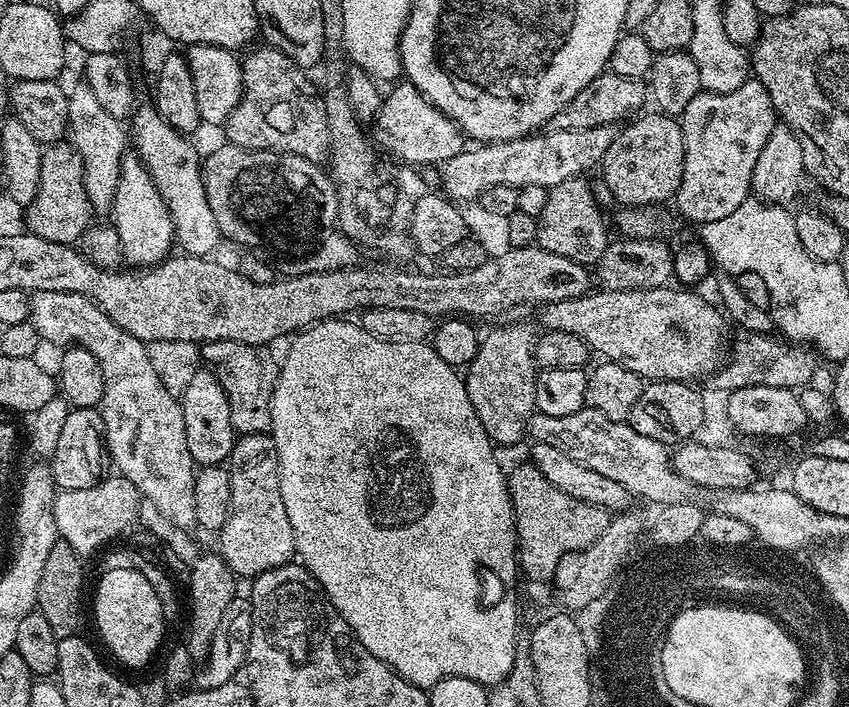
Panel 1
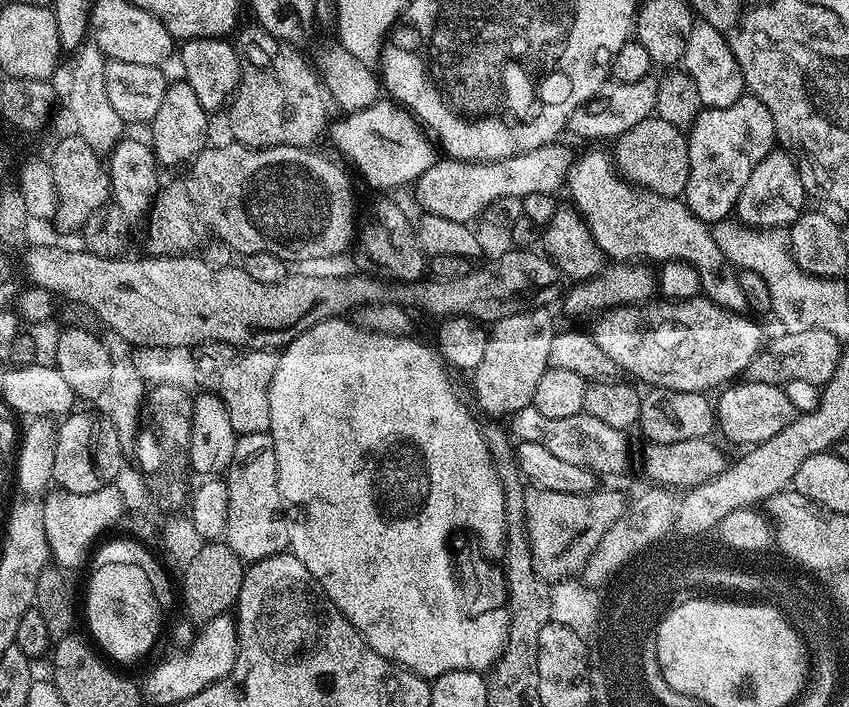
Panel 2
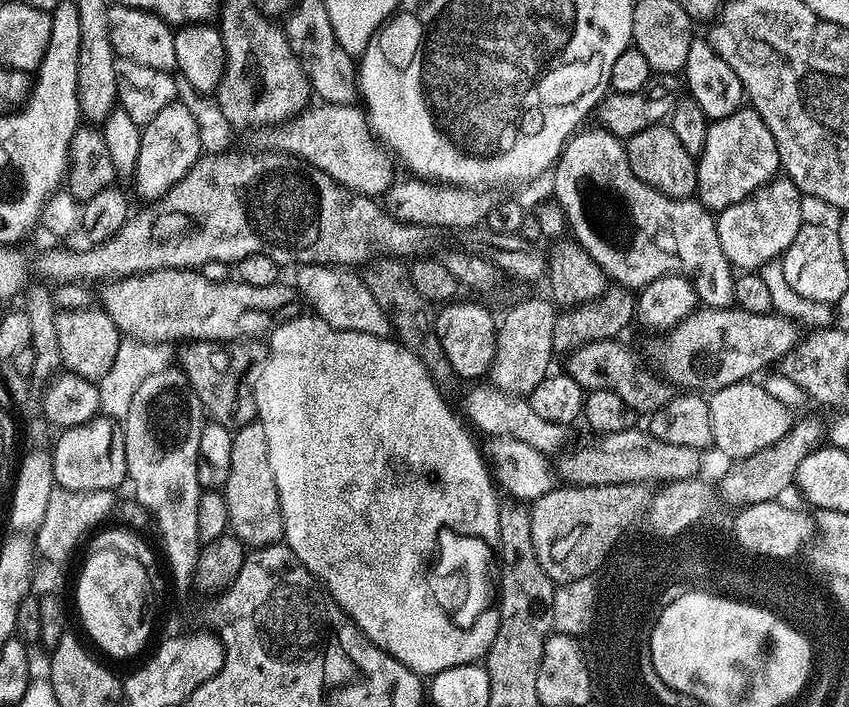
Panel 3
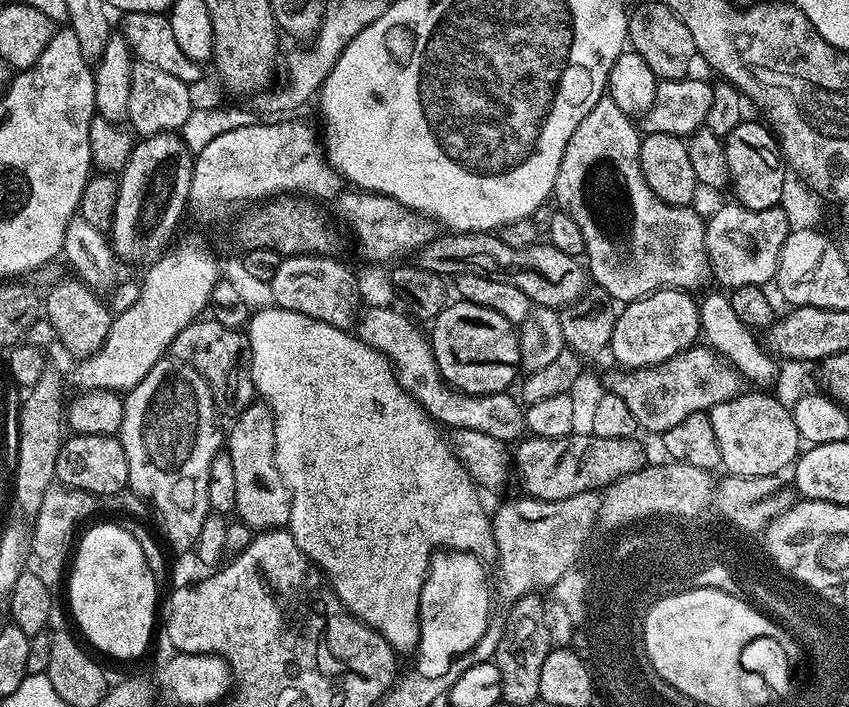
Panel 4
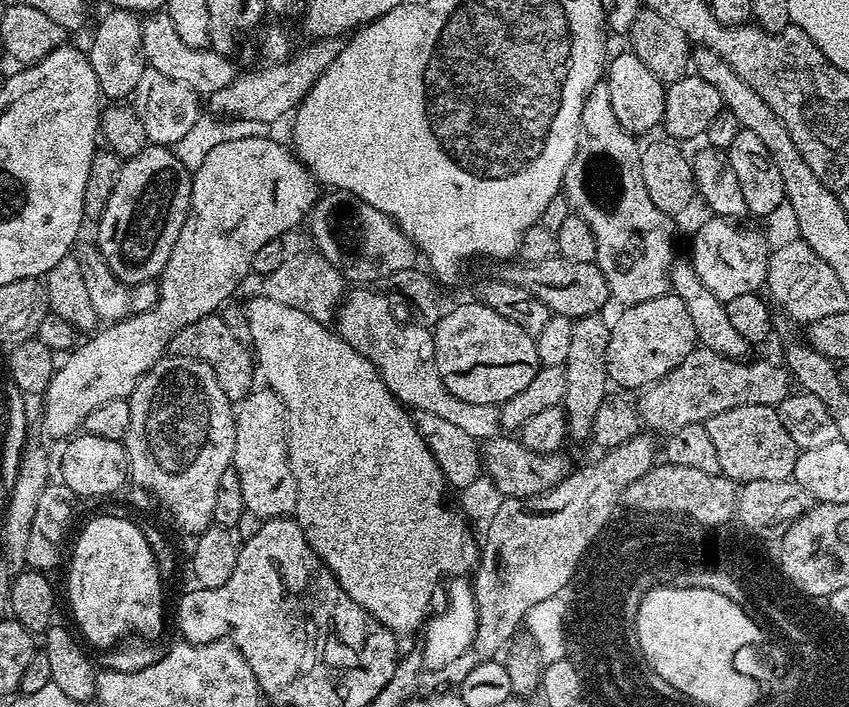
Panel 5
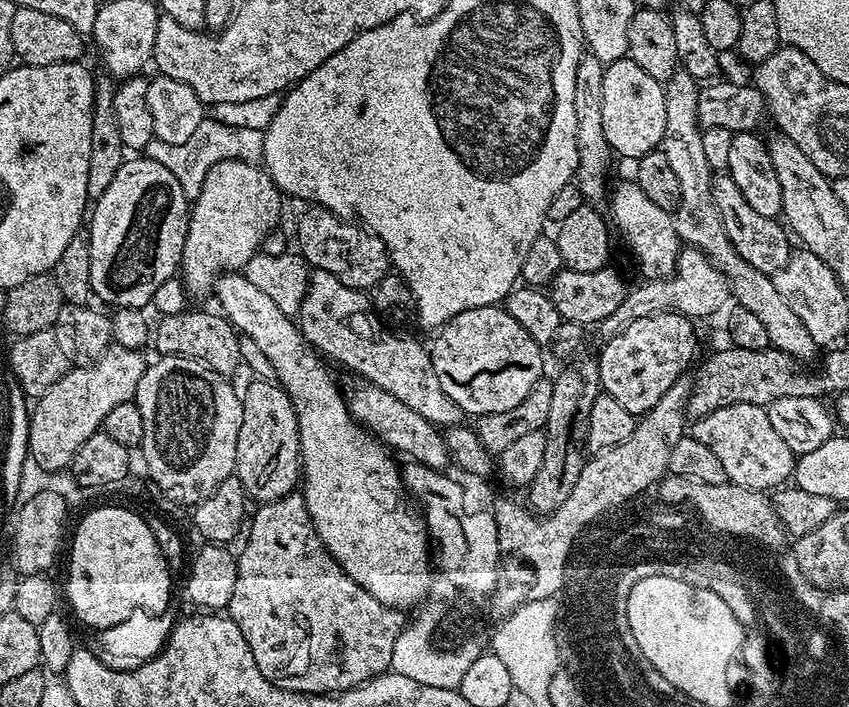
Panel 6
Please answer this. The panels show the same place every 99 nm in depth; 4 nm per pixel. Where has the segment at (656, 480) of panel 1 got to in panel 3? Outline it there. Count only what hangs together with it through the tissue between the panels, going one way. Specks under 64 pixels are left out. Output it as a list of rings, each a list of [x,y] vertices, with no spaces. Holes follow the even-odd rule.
[[[477,383],[477,388],[470,389],[464,400],[464,408],[468,411],[466,420],[473,429],[481,428],[485,437],[518,438],[518,442],[526,442],[526,446],[534,446],[534,450],[545,454],[559,453],[565,447],[565,425],[546,422],[546,418],[534,414],[534,410],[530,410],[530,402],[523,395],[503,392],[498,387],[485,384]]]

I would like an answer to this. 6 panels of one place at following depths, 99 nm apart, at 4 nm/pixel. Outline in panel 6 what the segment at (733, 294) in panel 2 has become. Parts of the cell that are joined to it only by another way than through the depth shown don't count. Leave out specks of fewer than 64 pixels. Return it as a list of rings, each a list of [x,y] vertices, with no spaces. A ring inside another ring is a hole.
[[[585,54],[580,58],[578,74],[574,82],[574,118],[578,122],[576,131],[576,145],[580,161],[576,167],[574,182],[580,188],[585,201],[600,202],[596,200],[605,199],[609,191],[608,163],[614,160],[614,153],[608,147],[604,137],[602,126],[602,78],[604,77],[605,65],[597,56]],[[605,191],[605,194],[604,194]]]

